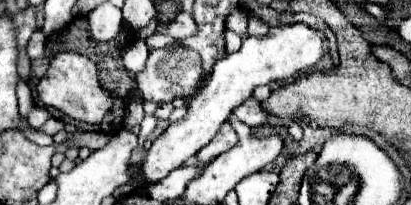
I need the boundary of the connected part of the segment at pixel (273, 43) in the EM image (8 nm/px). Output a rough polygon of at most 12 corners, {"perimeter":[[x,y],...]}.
{"perimeter":[[306,24],[248,36],[218,60],[142,162],[148,184],[202,150],[254,88],[310,70]]}

